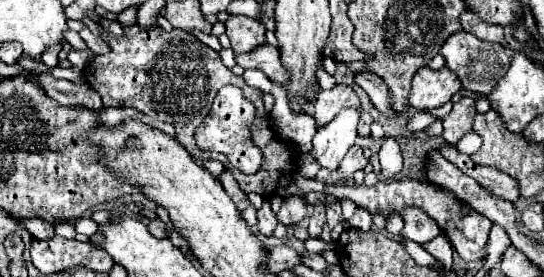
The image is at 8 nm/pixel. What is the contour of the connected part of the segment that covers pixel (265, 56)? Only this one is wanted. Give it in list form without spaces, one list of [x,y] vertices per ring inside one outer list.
[[[264,43],[264,45],[256,47],[250,53],[236,55],[236,63],[240,67],[244,67],[244,69],[260,69],[260,71],[264,71],[264,75],[274,83],[280,83],[280,85],[290,83],[290,71],[282,65],[280,49],[270,45],[270,43]]]

